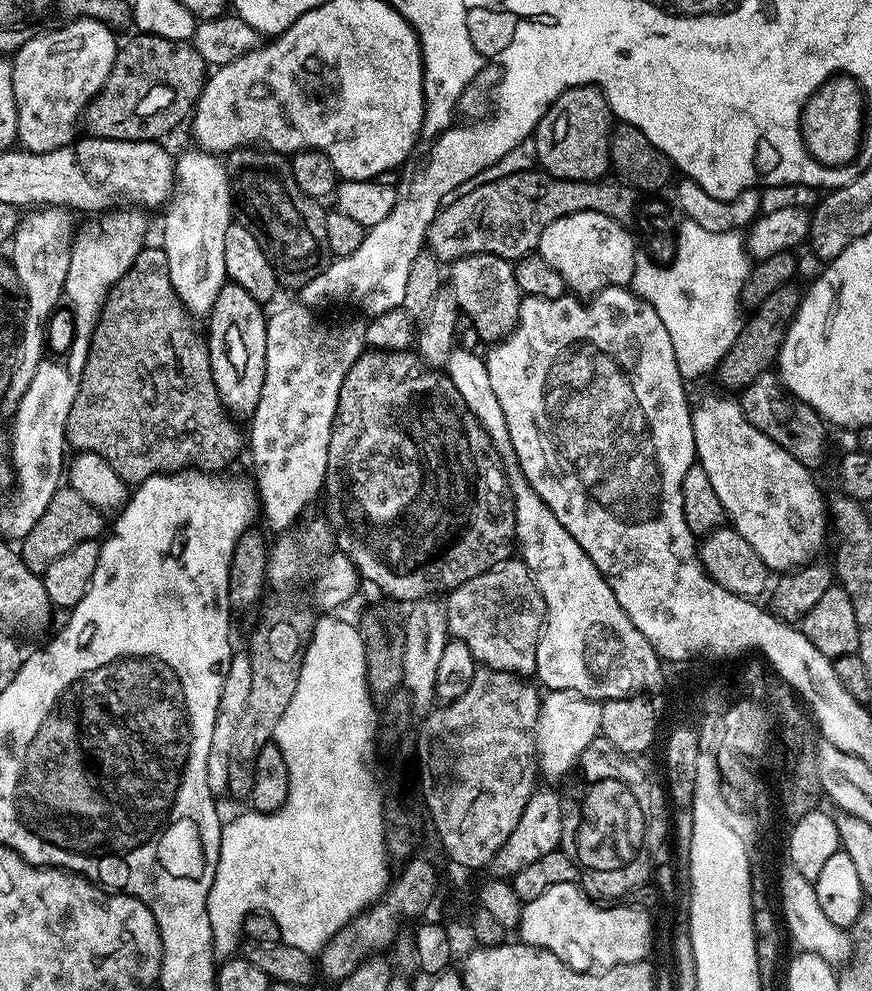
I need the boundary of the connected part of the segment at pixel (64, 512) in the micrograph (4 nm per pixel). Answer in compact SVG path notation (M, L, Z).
M62 486L56 491L54 498L50 498L46 514L42 514L38 522L34 522L34 530L30 530L30 534L26 534L26 538L19 541L18 551L22 562L26 562L30 570L43 574L50 566L50 562L62 558L66 550L74 550L74 546L82 542L103 537L105 532L105 513L92 506L90 502L86 502L86 498L82 498L82 494L78 494L71 486Z

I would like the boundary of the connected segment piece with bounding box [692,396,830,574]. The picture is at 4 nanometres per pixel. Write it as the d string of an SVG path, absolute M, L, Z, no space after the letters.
M704 396L695 401L692 408L692 426L694 428L694 446L698 466L706 470L706 478L710 478L710 486L714 486L714 494L718 494L718 502L722 502L725 517L750 546L754 547L762 562L769 571L783 574L796 567L803 567L830 536L830 516L826 511L826 496L820 493L816 480L812 477L813 469L809 465L798 462L794 454L786 454L782 446L778 446L762 430L755 428L740 408L739 399L727 400L724 396Z

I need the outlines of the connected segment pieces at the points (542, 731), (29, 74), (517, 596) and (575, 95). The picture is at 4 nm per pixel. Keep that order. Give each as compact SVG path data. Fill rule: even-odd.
M549 691L540 701L540 717L536 727L538 772L548 780L560 780L580 762L580 755L600 735L602 710L600 704L578 696L575 692Z
M72 18L61 28L53 32L41 30L17 48L12 61L12 77L14 78L14 96L18 106L18 134L19 147L29 152L49 152L65 148L77 139L76 124L81 123L84 110L88 103L102 90L116 61L118 43L111 27L101 20L87 18Z
M509 558L498 567L470 578L446 596L448 631L470 646L477 665L531 677L536 670L538 638L544 631L544 599L524 561Z
M583 84L567 88L538 122L536 159L543 171L563 180L599 180L610 172L614 117L601 89Z

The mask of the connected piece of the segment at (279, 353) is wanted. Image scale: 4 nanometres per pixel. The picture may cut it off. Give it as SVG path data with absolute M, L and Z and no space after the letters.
M293 302L276 313L269 315L267 324L267 366L266 378L263 382L263 397L259 399L256 411L250 418L252 423L251 430L248 430L248 450L252 452L252 460L257 470L255 485L256 492L260 501L262 516L266 518L267 524L274 530L273 533L282 534L289 531L298 521L296 521L302 512L315 500L316 496L323 491L325 478L328 475L329 444L330 434L333 432L333 420L337 414L338 395L341 393L342 382L345 381L346 374L353 368L357 358L362 356L367 349L365 342L367 321L365 319L354 318L342 324L328 324L320 320L313 309L306 307L299 302Z

